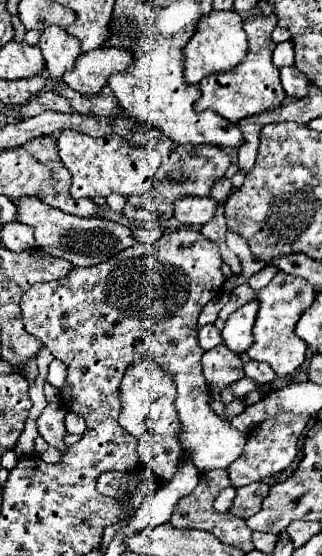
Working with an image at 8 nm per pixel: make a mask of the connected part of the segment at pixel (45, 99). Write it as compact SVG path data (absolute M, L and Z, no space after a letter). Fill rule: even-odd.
M41 92L39 96L35 96L33 100L29 100L27 104L21 106L21 116L23 118L31 118L31 116L47 112L47 110L71 112L71 106L69 106L67 98L63 98L63 96L55 94L55 92Z

